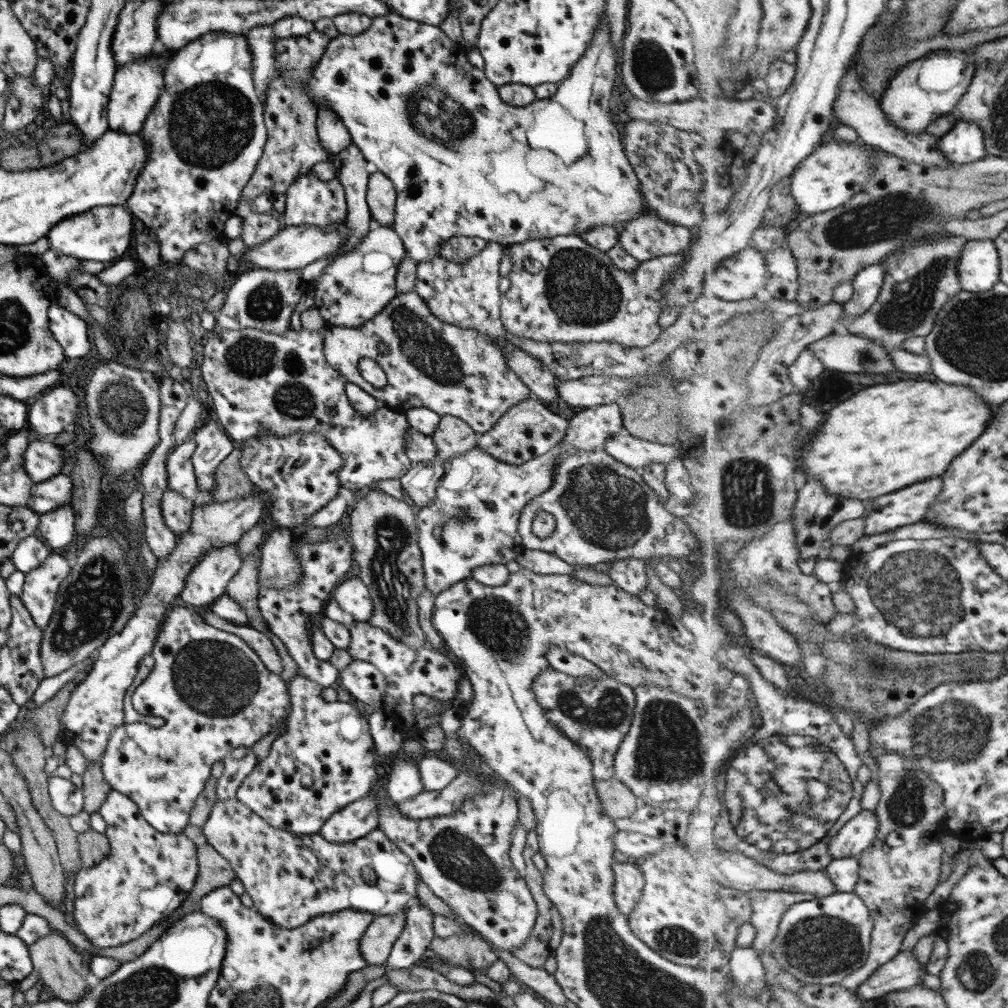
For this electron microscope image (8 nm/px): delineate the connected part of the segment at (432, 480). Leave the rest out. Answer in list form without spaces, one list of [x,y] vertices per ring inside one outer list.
[[[440,460],[414,463],[399,479],[406,501],[419,509],[435,496],[438,480],[443,474]]]

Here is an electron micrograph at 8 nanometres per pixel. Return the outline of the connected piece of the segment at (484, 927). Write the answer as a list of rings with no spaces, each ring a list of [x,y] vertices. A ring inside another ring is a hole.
[[[493,780],[489,790],[473,795],[471,799],[461,803],[461,809],[451,815],[426,817],[423,819],[405,818],[394,808],[394,803],[387,798],[385,787],[379,782],[374,784],[371,795],[377,807],[376,830],[383,835],[402,853],[409,857],[416,876],[422,887],[427,887],[437,898],[440,898],[453,913],[469,928],[491,943],[493,948],[508,950],[520,947],[529,936],[535,918],[536,905],[524,878],[513,869],[507,856],[513,835],[513,826],[518,818],[516,799],[517,792],[503,781]]]

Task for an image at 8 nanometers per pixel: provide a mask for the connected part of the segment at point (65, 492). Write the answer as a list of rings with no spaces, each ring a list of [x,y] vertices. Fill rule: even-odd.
[[[60,472],[49,480],[35,482],[30,490],[30,500],[28,500],[25,507],[30,508],[38,515],[42,515],[71,501],[71,479],[65,472]]]

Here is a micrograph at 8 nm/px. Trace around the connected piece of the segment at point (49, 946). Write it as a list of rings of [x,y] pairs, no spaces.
[[[53,931],[35,940],[33,944],[28,945],[28,953],[32,962],[32,970],[38,974],[44,986],[49,988],[50,997],[73,1004],[90,989],[85,981],[85,976],[90,971],[88,964],[82,961],[82,956],[61,934]]]

